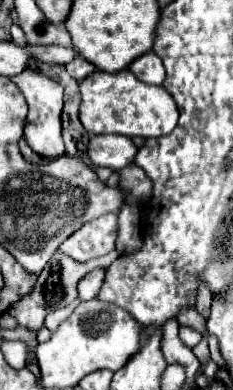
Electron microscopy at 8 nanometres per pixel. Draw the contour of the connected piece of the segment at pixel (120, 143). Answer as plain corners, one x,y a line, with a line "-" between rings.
90,136
88,158
94,166
122,170
134,162
136,150
128,136

